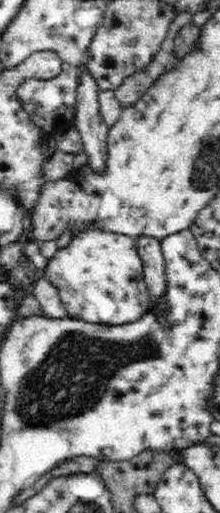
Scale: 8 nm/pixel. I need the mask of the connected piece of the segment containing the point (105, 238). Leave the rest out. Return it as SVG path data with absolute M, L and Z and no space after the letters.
M95 221L76 229L72 233L70 243L60 247L47 259L44 267L44 279L58 289L58 299L64 305L68 317L89 324L127 324L136 321L144 312L152 307L150 290L146 285L143 261L137 252L135 238L125 233L106 230Z

